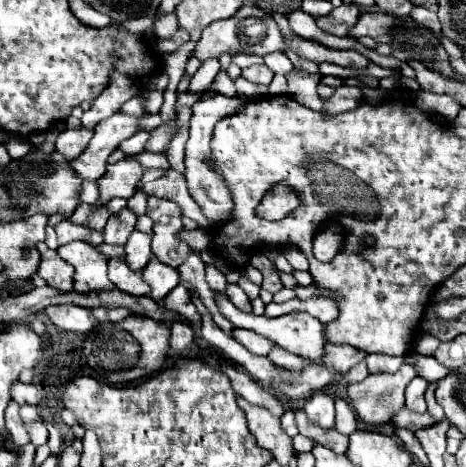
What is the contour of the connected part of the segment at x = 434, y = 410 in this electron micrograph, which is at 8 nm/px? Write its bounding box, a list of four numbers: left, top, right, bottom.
[425,382,445,421]

